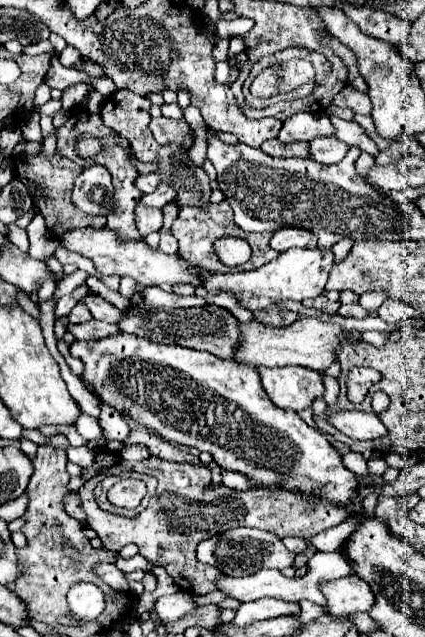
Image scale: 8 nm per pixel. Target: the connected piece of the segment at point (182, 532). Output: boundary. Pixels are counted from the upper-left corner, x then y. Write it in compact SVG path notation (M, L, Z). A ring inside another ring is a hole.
M150 456L144 462L133 463L132 466L129 464L129 468L138 473L154 476L158 480L156 494L150 498L148 508L134 520L126 520L116 514L100 510L94 500L94 486L105 474L98 475L88 480L78 492L82 508L88 514L88 524L108 550L118 552L126 544L136 544L140 555L152 564L162 564L164 568L168 568L168 574L174 578L174 582L182 590L188 590L190 594L208 594L216 590L214 580L220 574L220 570L198 562L196 558L198 542L236 526L268 530L274 532L278 538L296 536L306 540L326 528L338 526L350 514L350 510L346 508L342 510L342 506L324 504L318 496L312 498L294 492L264 490L264 488L234 490L224 484L214 486L214 482L210 480L210 470L206 466L198 468Z

